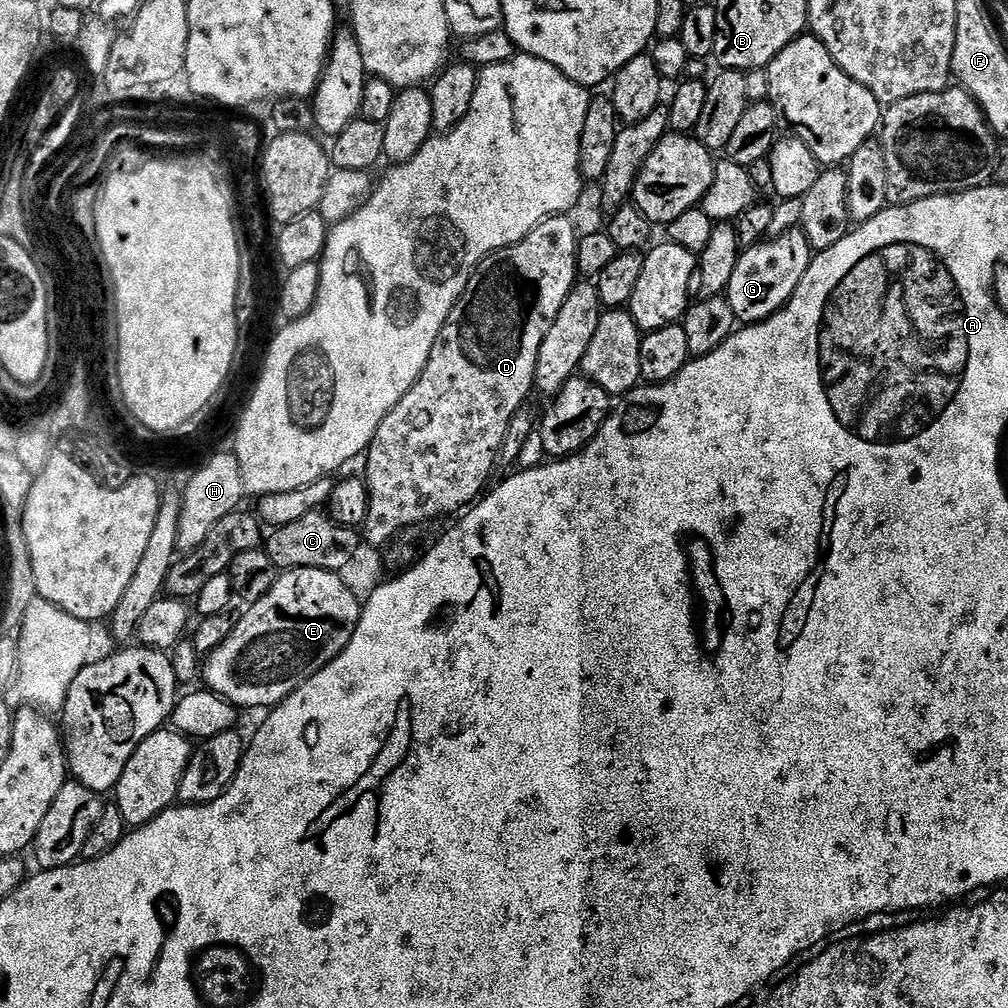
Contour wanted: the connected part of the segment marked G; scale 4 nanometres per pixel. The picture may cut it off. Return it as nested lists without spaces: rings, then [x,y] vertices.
[[[791,235],[765,238],[737,255],[726,293],[733,321],[744,326],[762,322],[784,307],[784,303],[794,294],[802,274],[808,268],[810,256],[803,247],[796,248],[792,239]]]

